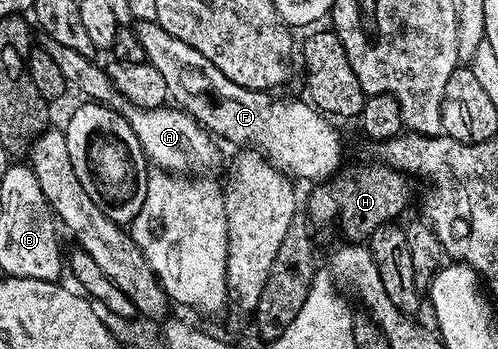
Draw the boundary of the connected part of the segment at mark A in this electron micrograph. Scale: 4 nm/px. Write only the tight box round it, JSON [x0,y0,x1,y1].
[39,34,213,173]

